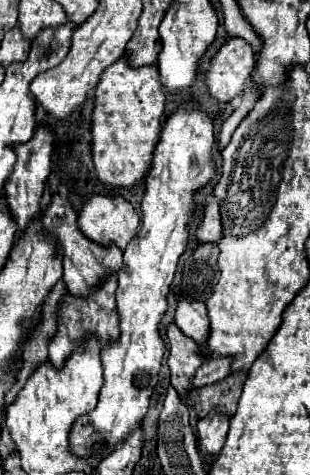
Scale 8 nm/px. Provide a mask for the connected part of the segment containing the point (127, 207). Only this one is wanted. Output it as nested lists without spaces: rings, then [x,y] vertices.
[[[92,195],[78,211],[78,227],[98,245],[116,245],[124,251],[138,233],[140,217],[124,197]]]

